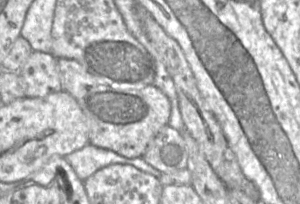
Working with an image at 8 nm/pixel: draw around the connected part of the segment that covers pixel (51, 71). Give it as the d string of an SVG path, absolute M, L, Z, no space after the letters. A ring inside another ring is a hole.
M33 51L18 73L27 97L45 97L63 90L57 59L51 54Z

